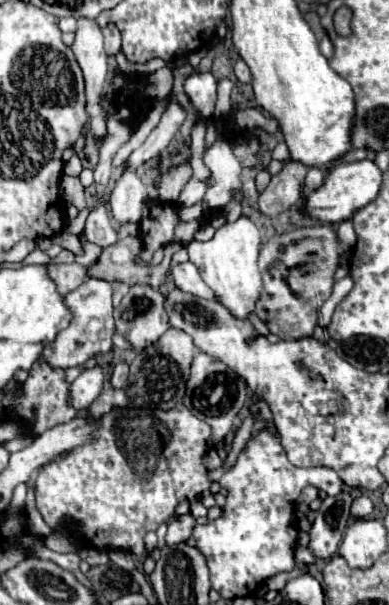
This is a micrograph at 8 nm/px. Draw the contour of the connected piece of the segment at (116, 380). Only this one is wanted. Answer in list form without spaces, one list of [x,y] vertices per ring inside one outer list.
[[[123,361],[117,363],[113,367],[113,373],[111,373],[111,385],[117,387],[117,389],[121,389],[127,383],[127,375],[129,375],[129,365],[123,363]]]

